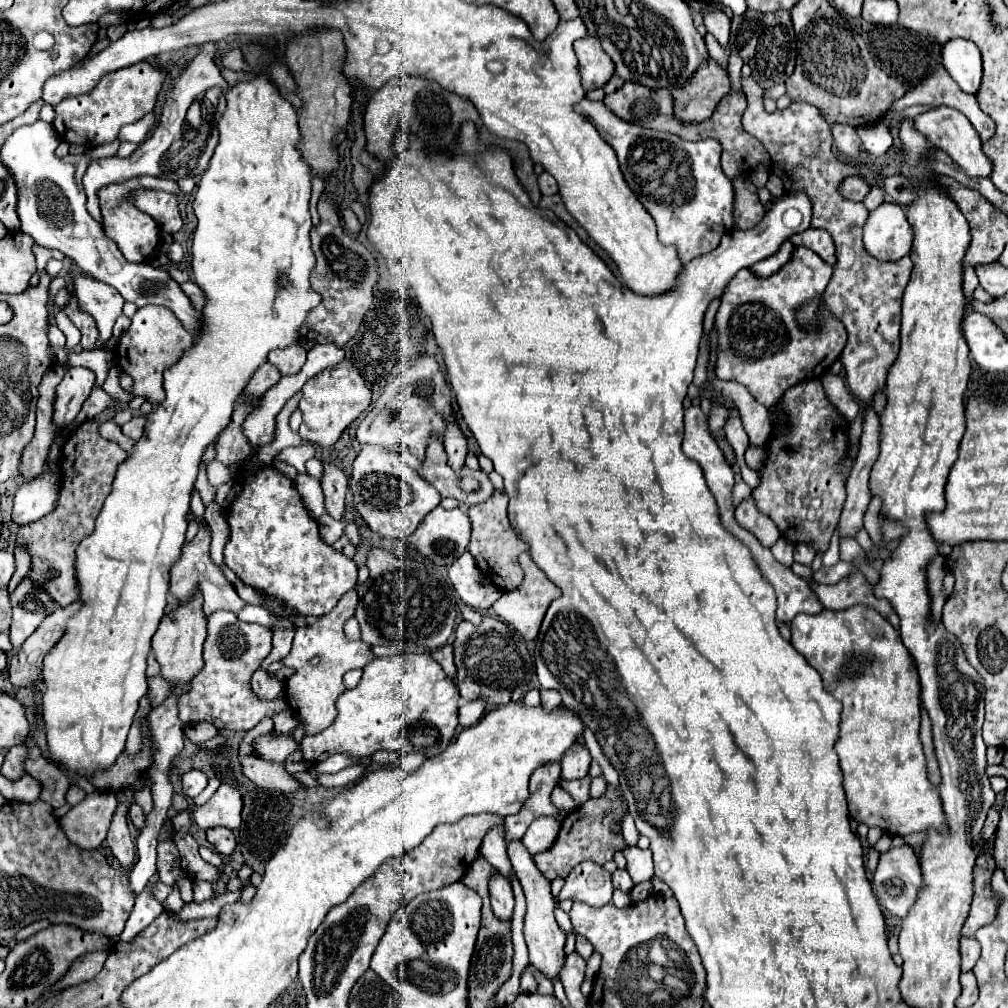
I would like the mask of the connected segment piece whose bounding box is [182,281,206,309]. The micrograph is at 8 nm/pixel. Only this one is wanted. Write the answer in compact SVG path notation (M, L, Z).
M186 281L186 283L182 283L182 291L192 299L192 303L194 303L194 307L196 309L202 309L206 303L206 295L204 295L204 291L202 289L198 289L196 285L194 285L194 281Z

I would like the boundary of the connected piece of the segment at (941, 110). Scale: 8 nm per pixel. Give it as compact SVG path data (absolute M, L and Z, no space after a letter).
M936 107L932 111L918 115L914 119L914 125L936 149L946 151L960 165L960 169L964 169L964 173L968 173L970 177L990 177L994 167L992 159L986 157L986 153L982 151L982 141L966 115L948 107Z

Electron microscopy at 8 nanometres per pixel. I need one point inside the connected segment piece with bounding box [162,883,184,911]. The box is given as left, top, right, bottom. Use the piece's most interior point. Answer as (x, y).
(173, 902)

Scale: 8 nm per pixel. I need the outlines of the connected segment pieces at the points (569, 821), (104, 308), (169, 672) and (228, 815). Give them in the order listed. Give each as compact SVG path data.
M608 783L608 789L602 797L586 801L582 807L570 811L564 817L556 845L552 845L548 851L534 857L538 871L548 881L552 881L556 877L566 879L568 873L582 861L594 861L598 865L604 865L614 857L616 851L622 851L626 845L622 837L622 819L626 817L626 813L628 813L626 803L620 799L620 793Z
M88 275L76 277L74 289L78 295L80 309L90 313L96 319L96 325L100 331L100 339L96 347L102 347L112 337L114 321L122 315L124 297L110 285L104 285L102 281L96 281Z
M200 595L192 597L192 603L180 603L176 611L164 615L156 635L152 637L152 651L160 663L160 675L170 683L172 689L188 685L204 667L202 643L206 639L206 617L200 611Z
M222 783L218 791L200 807L192 807L192 817L204 831L210 827L240 827L242 813L242 793L230 785Z

